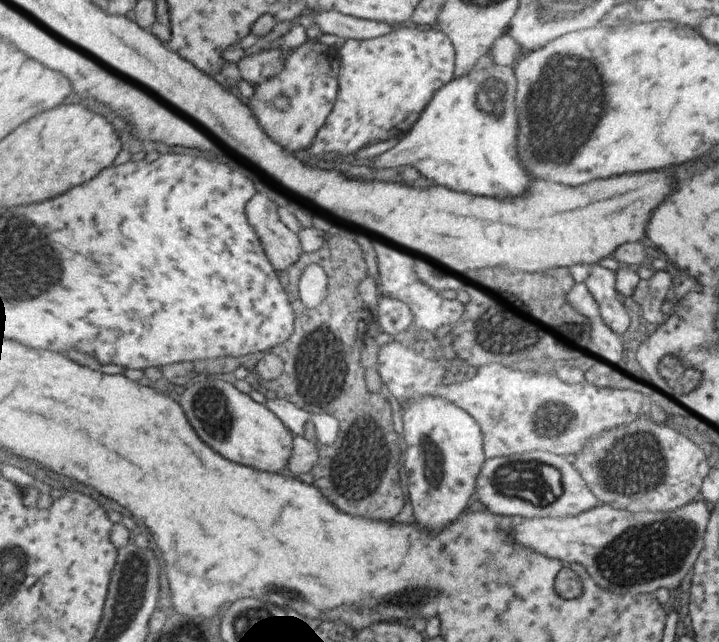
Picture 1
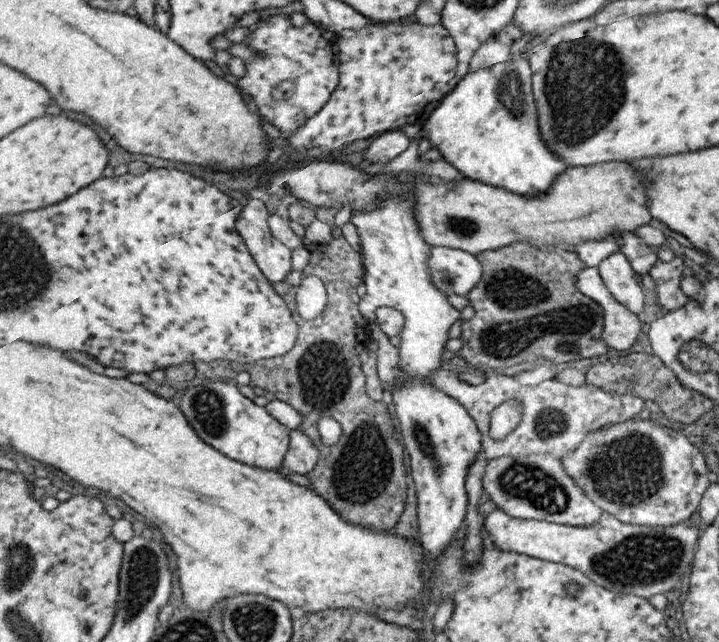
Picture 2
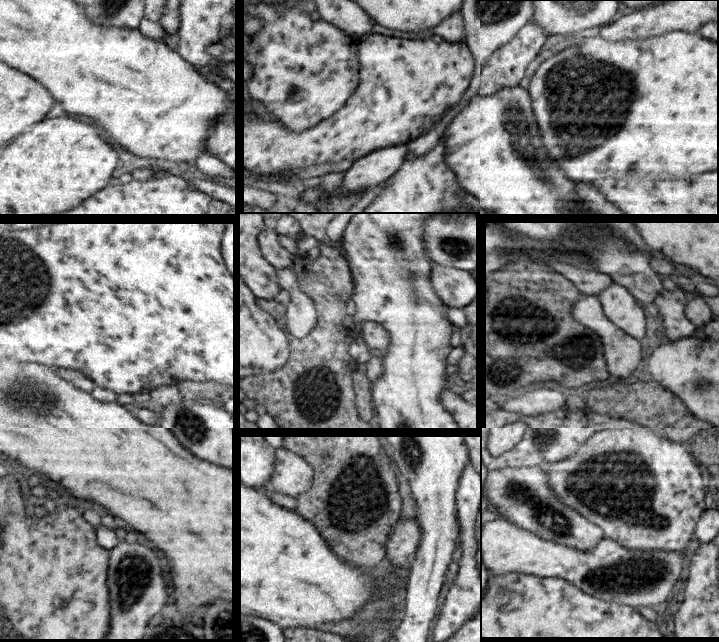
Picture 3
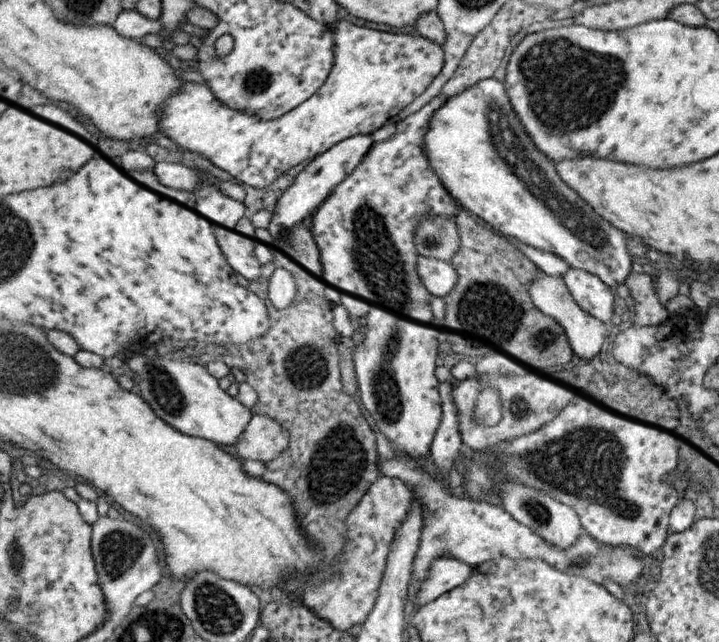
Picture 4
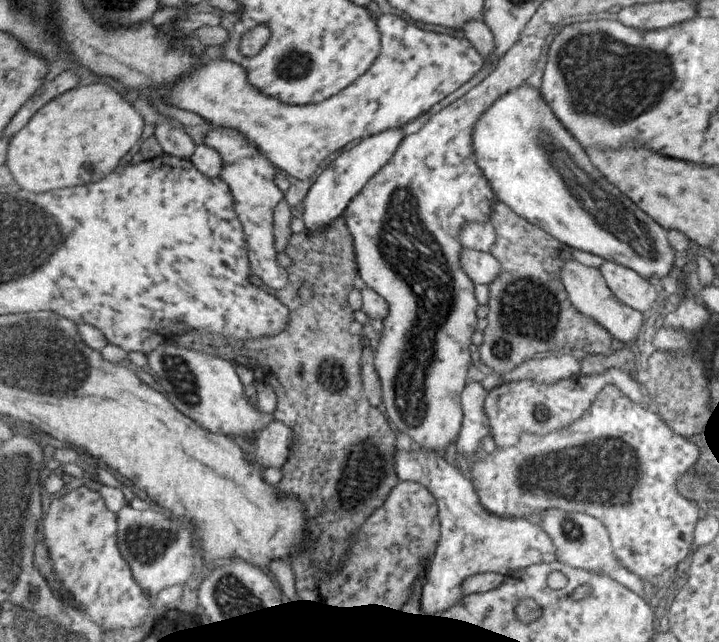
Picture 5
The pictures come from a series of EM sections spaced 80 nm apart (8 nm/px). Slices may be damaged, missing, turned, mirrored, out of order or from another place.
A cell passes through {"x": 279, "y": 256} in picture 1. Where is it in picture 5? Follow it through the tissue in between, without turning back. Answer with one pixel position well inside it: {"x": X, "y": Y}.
{"x": 254, "y": 179}

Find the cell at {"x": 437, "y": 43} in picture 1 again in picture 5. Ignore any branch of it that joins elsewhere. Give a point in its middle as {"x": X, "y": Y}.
{"x": 416, "y": 70}

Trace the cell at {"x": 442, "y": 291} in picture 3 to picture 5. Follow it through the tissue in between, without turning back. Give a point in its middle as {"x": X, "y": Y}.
{"x": 484, "y": 269}

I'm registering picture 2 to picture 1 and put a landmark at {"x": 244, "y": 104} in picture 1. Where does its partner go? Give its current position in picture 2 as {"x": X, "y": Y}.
{"x": 245, "y": 94}

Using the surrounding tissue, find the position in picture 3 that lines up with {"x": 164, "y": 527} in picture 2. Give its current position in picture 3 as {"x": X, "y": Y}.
{"x": 148, "y": 540}

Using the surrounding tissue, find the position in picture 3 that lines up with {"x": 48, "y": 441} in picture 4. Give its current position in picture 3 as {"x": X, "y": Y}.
{"x": 65, "y": 461}

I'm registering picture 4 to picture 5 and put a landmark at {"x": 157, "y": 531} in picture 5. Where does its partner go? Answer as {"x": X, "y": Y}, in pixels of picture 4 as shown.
{"x": 132, "y": 534}

